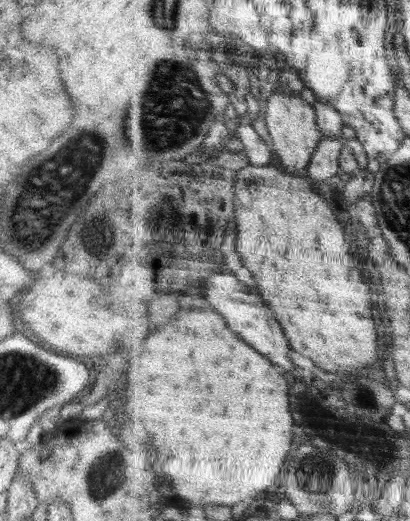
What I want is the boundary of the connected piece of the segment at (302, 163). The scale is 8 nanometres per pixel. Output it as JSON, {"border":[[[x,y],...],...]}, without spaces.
{"border":[[[288,89],[278,90],[268,98],[266,122],[283,166],[288,172],[304,174],[325,138],[320,130],[315,105],[306,102],[299,93]]]}

